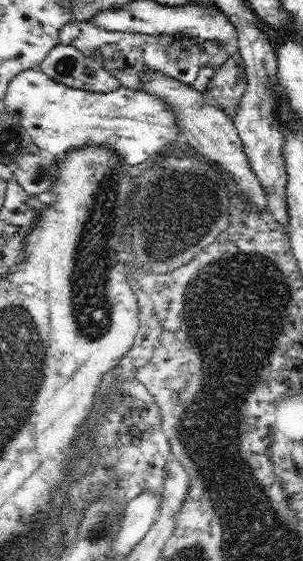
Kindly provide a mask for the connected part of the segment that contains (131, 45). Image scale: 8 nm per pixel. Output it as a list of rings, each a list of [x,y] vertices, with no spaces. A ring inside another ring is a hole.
[[[91,20],[70,22],[62,26],[58,32],[58,41],[62,45],[72,45],[79,49],[86,57],[101,59],[104,69],[113,75],[121,86],[130,90],[139,90],[140,79],[144,71],[161,71],[166,77],[178,80],[180,83],[192,84],[200,68],[208,65],[208,57],[202,49],[196,48],[190,57],[174,60],[168,56],[166,47],[171,37],[154,37],[143,33],[122,33],[121,31],[106,31],[96,27]]]

